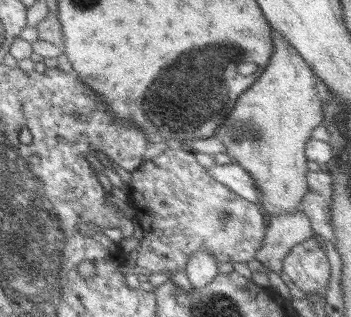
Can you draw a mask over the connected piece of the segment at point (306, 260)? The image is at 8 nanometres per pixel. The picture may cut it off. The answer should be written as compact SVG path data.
M315 238L293 246L283 260L282 271L307 295L326 297L331 275L330 264Z

